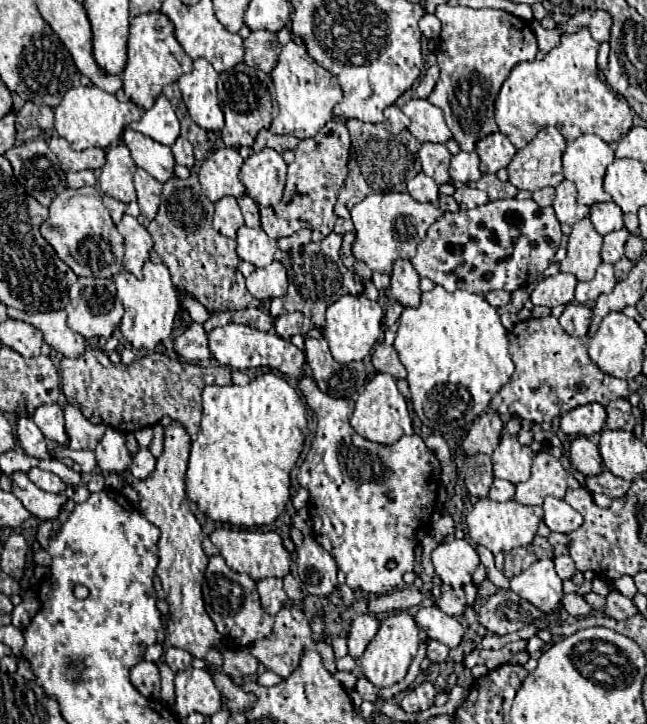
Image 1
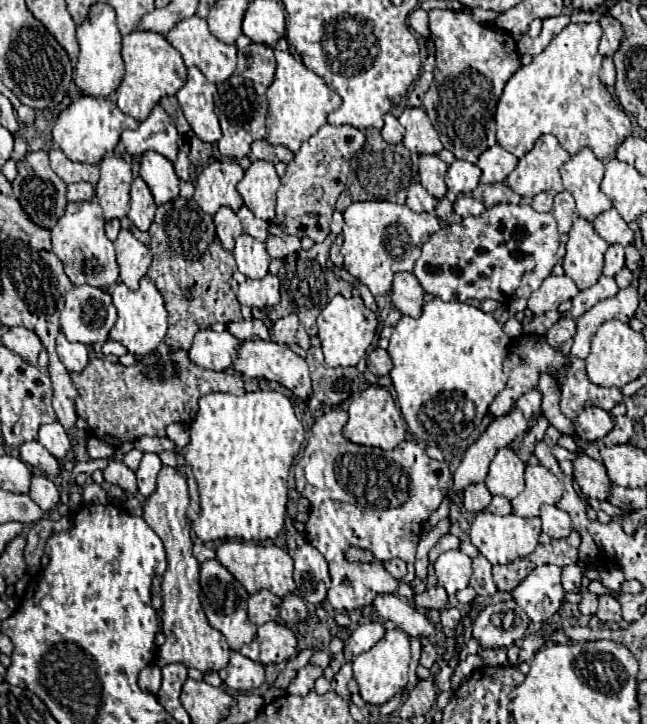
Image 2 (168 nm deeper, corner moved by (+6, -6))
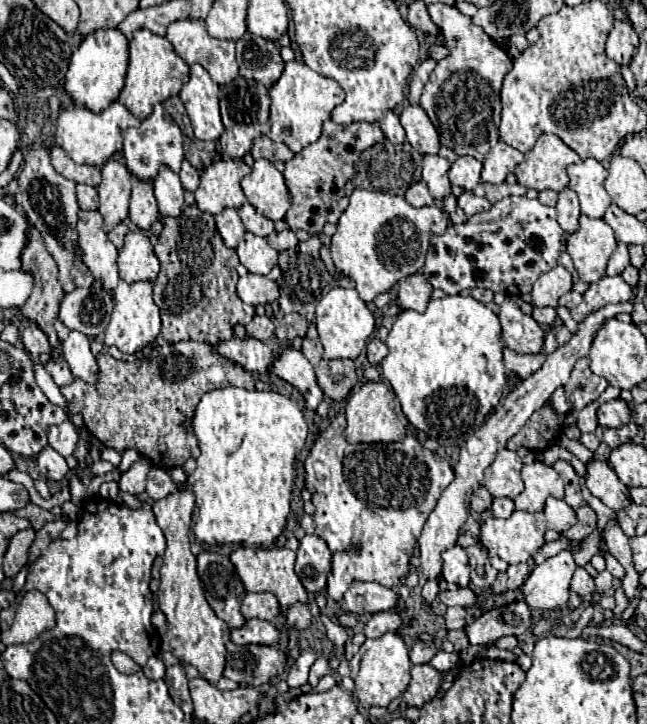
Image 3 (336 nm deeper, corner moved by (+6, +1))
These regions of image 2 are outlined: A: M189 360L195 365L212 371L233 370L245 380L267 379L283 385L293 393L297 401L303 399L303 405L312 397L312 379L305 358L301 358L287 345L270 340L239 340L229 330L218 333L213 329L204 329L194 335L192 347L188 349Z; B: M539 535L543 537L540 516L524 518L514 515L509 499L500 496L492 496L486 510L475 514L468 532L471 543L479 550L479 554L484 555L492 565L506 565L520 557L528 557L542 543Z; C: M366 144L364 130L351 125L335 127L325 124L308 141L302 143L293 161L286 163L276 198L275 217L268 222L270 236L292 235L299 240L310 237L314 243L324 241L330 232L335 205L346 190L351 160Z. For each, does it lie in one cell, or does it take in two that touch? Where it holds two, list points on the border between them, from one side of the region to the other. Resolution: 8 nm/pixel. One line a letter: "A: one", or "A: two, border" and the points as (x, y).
A: two, border (241, 340), (237, 346), (237, 354), (234, 357), (232, 369)
B: two, border (486, 510), (488, 509), (495, 514), (502, 515), (512, 512)
C: one

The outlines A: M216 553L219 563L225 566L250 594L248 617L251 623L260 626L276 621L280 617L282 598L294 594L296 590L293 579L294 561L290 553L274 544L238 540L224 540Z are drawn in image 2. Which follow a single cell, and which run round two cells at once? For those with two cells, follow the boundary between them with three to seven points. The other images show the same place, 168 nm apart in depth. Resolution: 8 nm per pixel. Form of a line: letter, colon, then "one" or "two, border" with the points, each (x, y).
A: two, border (250, 594), (266, 588), (281, 598)

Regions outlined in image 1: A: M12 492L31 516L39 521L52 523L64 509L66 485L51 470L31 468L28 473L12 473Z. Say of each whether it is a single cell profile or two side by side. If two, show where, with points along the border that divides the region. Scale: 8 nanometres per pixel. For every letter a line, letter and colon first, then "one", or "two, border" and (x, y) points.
A: two, border (27, 473), (28, 478), (41, 489), (49, 492), (63, 492)

